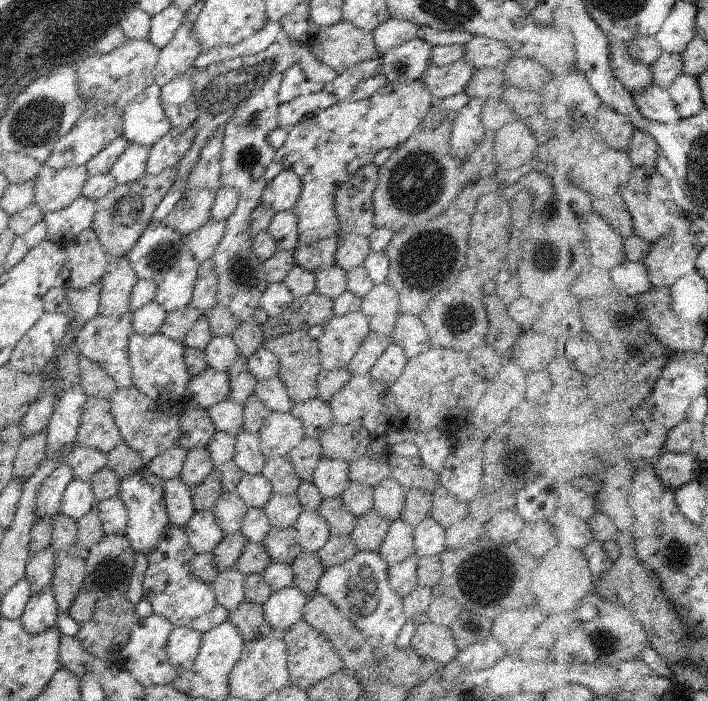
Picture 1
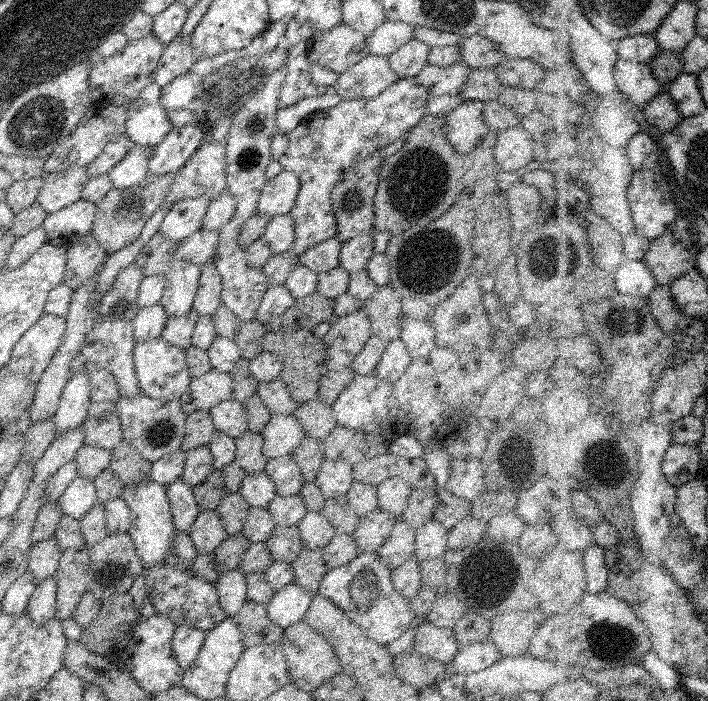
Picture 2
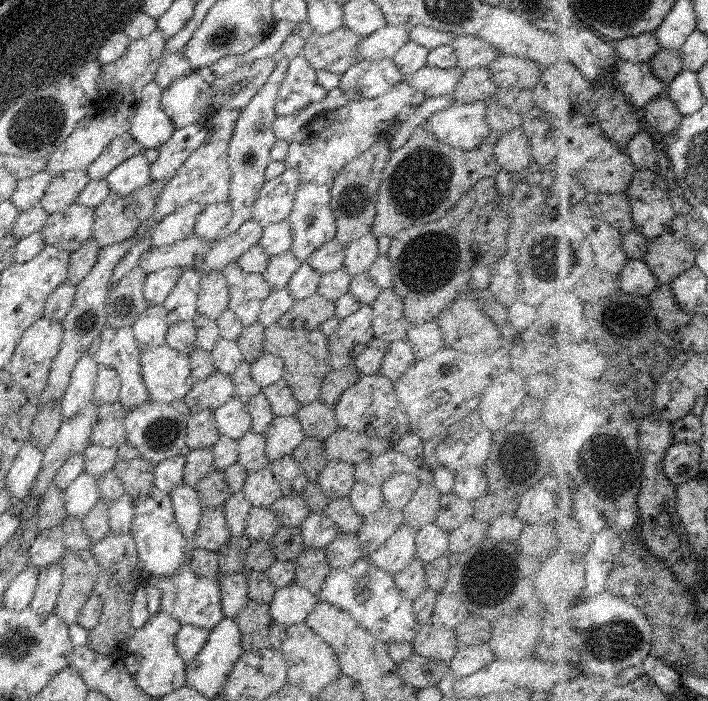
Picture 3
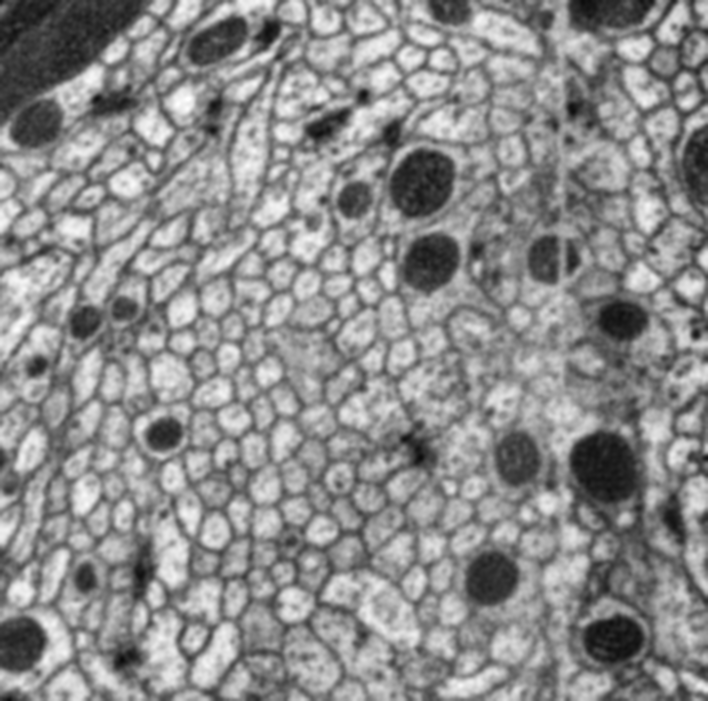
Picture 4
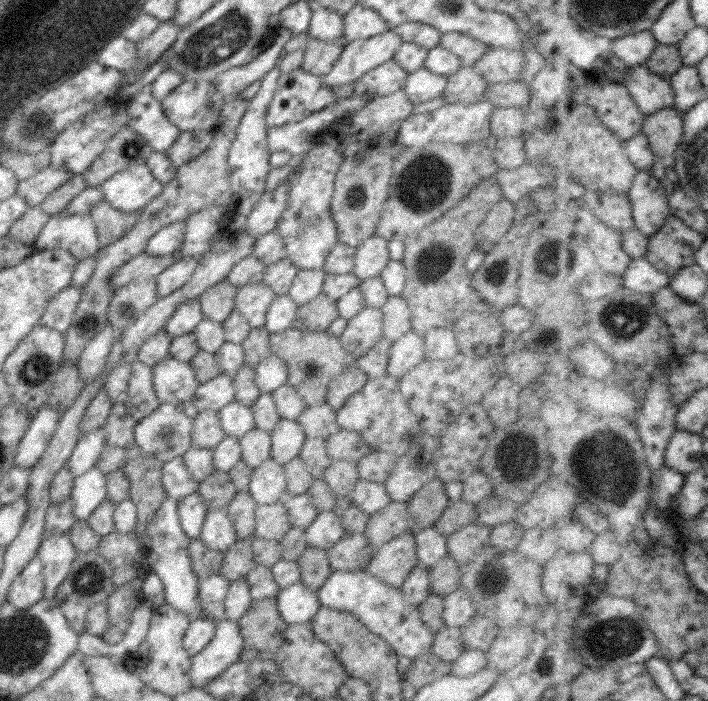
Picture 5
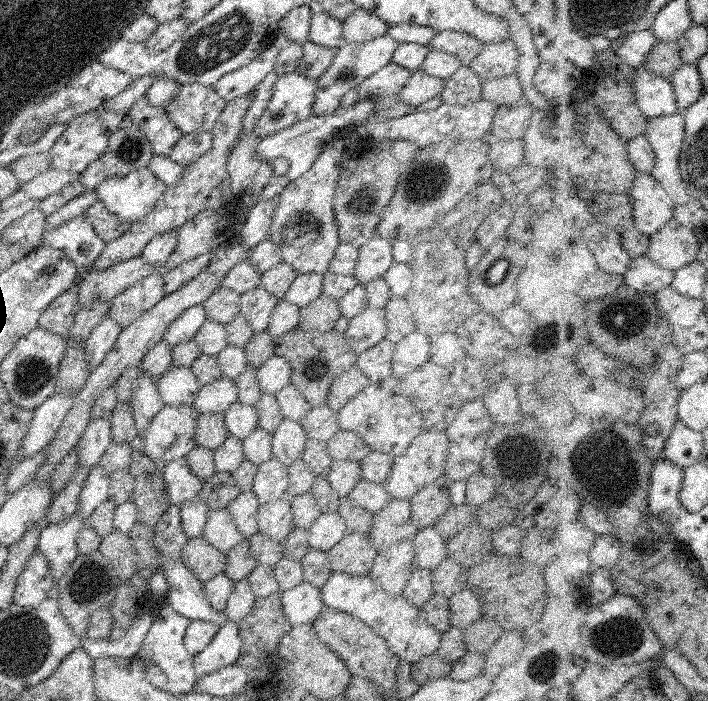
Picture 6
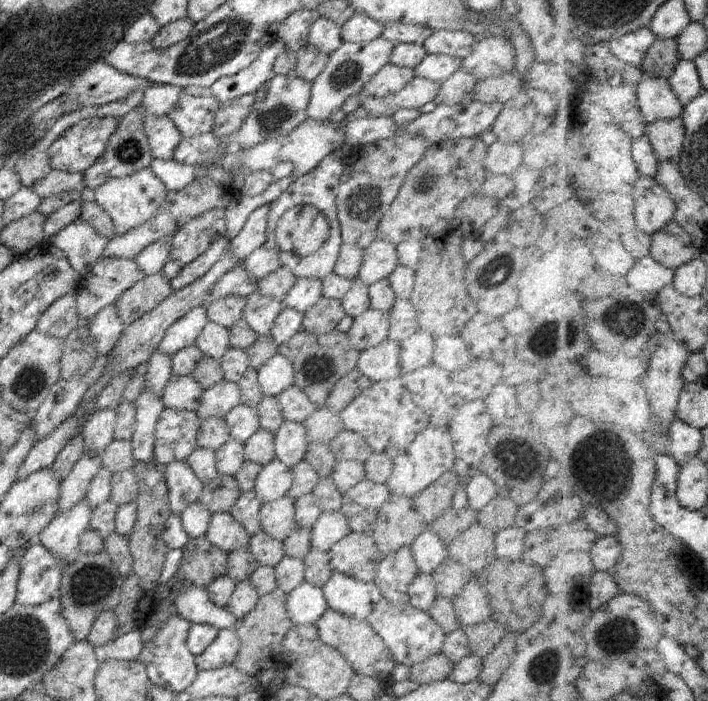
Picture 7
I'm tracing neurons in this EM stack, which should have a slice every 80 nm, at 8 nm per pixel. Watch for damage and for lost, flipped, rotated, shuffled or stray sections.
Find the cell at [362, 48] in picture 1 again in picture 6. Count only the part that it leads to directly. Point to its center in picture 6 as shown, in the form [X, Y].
[317, 60]

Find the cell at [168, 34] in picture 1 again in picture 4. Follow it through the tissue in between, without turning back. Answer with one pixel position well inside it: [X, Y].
[188, 9]

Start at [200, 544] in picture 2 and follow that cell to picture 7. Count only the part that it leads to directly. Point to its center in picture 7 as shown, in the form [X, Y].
[224, 531]

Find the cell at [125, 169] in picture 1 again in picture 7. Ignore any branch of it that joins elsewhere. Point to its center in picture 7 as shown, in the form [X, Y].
[132, 201]

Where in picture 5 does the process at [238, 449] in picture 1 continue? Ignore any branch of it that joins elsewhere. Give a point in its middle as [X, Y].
[256, 450]

